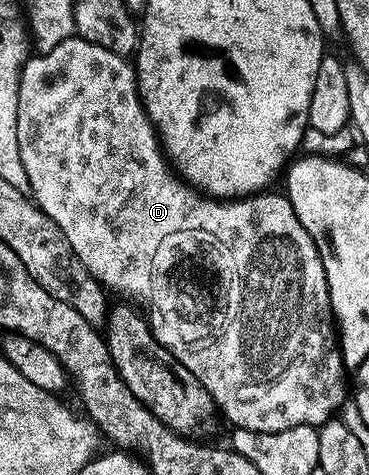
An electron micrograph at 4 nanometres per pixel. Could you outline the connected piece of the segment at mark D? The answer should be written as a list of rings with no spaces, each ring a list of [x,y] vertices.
[[[74,37],[63,41],[57,49],[52,50],[46,55],[38,54],[36,57],[30,58],[25,68],[21,71],[21,84],[19,85],[19,125],[17,126],[19,133],[19,153],[23,157],[23,169],[27,170],[29,183],[29,191],[38,207],[48,219],[55,221],[55,225],[59,225],[61,232],[67,237],[67,241],[71,245],[71,249],[77,255],[77,259],[81,262],[90,274],[97,278],[98,283],[102,287],[113,291],[117,295],[122,295],[122,300],[128,301],[130,304],[136,305],[149,320],[149,329],[159,341],[159,345],[163,345],[171,352],[179,362],[184,365],[192,375],[203,385],[203,389],[207,389],[207,393],[213,398],[216,410],[221,411],[234,424],[232,425],[238,431],[250,431],[251,433],[279,433],[287,429],[295,429],[296,427],[315,427],[322,428],[326,423],[334,418],[333,415],[345,403],[345,375],[347,376],[347,368],[345,365],[345,357],[339,346],[339,328],[335,322],[333,314],[333,306],[331,305],[331,293],[327,285],[327,273],[323,269],[323,261],[319,249],[315,245],[315,241],[307,233],[307,229],[303,229],[303,225],[299,221],[299,217],[293,208],[293,202],[284,194],[271,195],[272,193],[262,193],[250,195],[248,198],[236,198],[232,201],[222,201],[218,198],[210,198],[208,195],[197,190],[196,187],[190,187],[176,170],[171,166],[170,160],[167,158],[163,144],[158,136],[156,126],[150,121],[148,113],[145,111],[145,104],[141,102],[141,96],[137,90],[137,68],[124,55],[116,55],[107,49],[103,49],[99,45],[87,42],[86,39]]]

